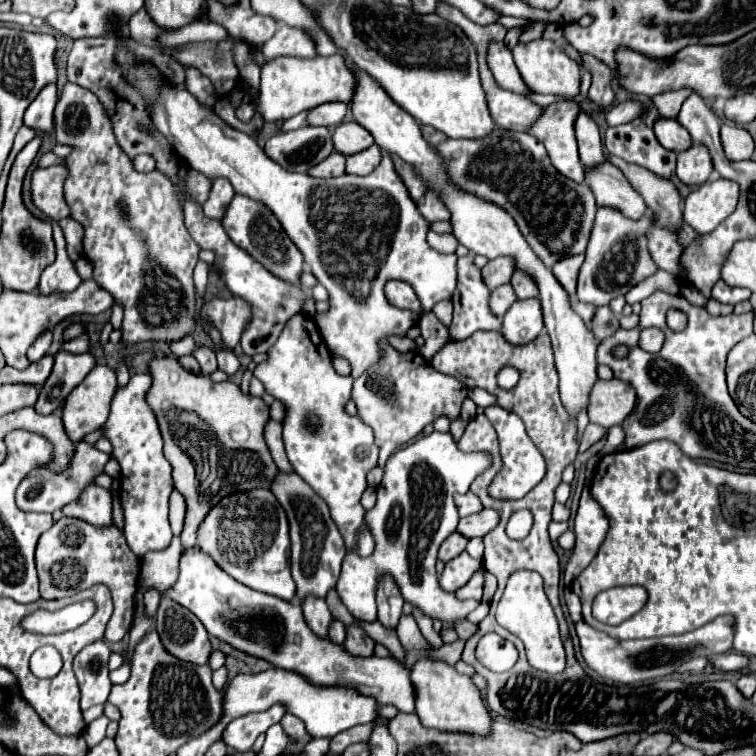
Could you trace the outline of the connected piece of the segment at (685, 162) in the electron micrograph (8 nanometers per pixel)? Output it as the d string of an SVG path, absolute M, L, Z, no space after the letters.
M694 144L690 150L686 150L678 156L676 176L686 186L704 184L710 178L712 170L714 170L712 168L712 158L702 144Z

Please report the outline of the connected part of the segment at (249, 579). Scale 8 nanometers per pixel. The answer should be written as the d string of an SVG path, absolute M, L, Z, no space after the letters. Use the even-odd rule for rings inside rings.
M256 488L222 498L214 508L210 508L206 520L202 520L198 526L196 546L202 548L202 552L206 552L240 584L270 596L278 596L286 602L294 600L296 584L290 576L288 520L270 490ZM264 532L272 532L272 540L264 540Z

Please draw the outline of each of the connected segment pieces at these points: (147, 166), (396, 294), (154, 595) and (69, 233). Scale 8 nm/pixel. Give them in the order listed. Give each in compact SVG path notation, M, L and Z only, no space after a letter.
M140 154L134 158L134 170L136 172L152 172L154 170L154 158L148 154Z
M398 280L388 282L386 284L386 296L398 308L408 308L408 310L416 310L416 312L420 310L418 296L414 294L412 286L408 286L406 282L398 282Z
M148 590L144 594L144 606L146 606L146 616L154 616L156 614L156 608L158 608L158 602L160 602L160 594L156 590Z
M64 218L64 220L60 222L60 228L62 228L62 232L64 232L68 256L70 256L72 260L80 258L80 256L82 256L82 234L84 234L82 226L80 226L76 220L72 220L72 218Z

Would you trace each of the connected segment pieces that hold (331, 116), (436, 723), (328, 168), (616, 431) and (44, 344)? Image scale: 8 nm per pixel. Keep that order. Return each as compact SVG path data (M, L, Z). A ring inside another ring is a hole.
M328 102L322 106L316 106L314 110L308 112L306 124L314 124L314 126L326 126L326 128L334 128L342 122L344 114L348 112L348 104L342 102Z
M422 656L410 668L410 680L416 690L416 714L426 728L438 728L448 732L470 732L478 736L490 734L492 716L488 714L480 690L472 684L470 676L458 674L454 666L434 660L430 656Z
M332 152L326 160L322 160L322 164L316 164L314 168L310 168L310 176L314 178L330 178L330 176L342 176L344 174L344 156L338 152Z
M614 426L608 430L606 434L606 444L602 446L602 450L598 452L598 456L604 456L604 454L610 454L610 452L616 452L616 448L624 442L624 430L620 426Z
M44 332L28 350L28 356L30 356L30 362L38 362L50 348L50 342L52 342L52 332Z

